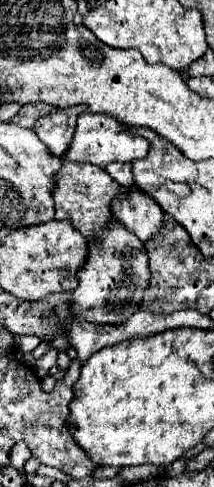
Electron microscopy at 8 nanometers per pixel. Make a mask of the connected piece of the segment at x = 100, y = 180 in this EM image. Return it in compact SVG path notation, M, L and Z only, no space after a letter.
M64 162L62 170L56 174L54 202L56 202L56 220L68 220L88 242L96 242L106 236L106 224L110 220L110 206L114 200L124 200L128 196L128 188L110 178L110 174L94 164L78 164Z

